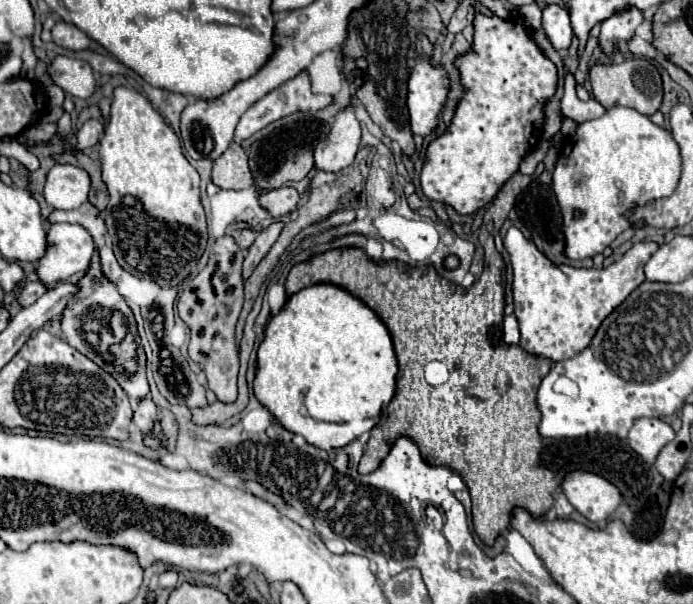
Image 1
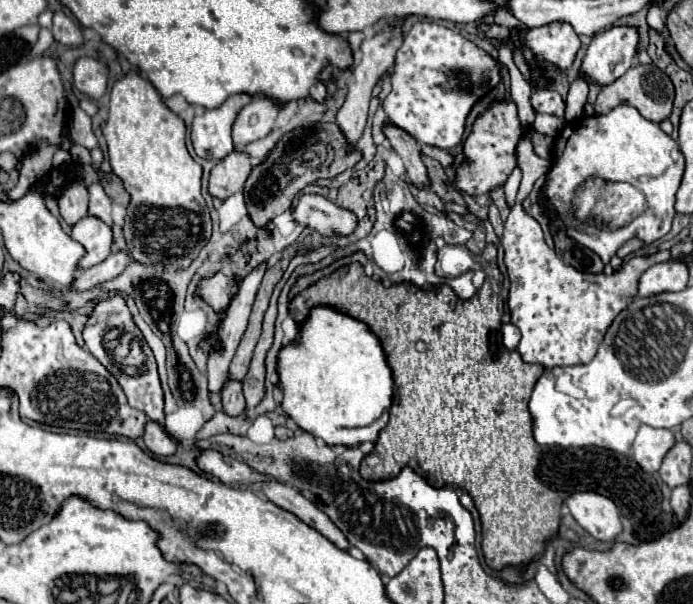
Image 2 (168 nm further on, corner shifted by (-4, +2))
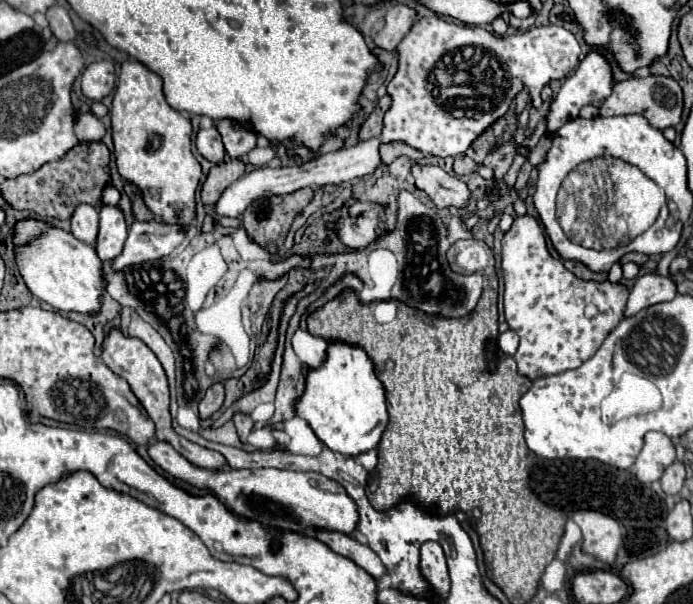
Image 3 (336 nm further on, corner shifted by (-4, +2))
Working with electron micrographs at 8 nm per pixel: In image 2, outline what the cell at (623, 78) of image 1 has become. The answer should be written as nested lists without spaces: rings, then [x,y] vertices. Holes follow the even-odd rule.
[[[653,64],[631,66],[627,70],[627,74],[623,74],[615,82],[611,82],[611,84],[607,84],[607,86],[601,88],[601,92],[597,96],[597,102],[595,102],[595,112],[597,114],[607,114],[607,112],[611,112],[613,108],[617,108],[621,104],[631,104],[647,120],[661,122],[661,120],[665,120],[671,114],[671,106],[673,106],[673,84],[671,84],[669,76],[665,72],[661,72],[657,66],[653,66]]]

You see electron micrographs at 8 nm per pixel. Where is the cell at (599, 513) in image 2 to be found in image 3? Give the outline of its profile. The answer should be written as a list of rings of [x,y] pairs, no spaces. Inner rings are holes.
[[[595,510],[575,512],[573,522],[583,532],[581,550],[603,564],[613,564],[623,542],[621,526],[613,518],[607,518],[605,514],[599,514]]]

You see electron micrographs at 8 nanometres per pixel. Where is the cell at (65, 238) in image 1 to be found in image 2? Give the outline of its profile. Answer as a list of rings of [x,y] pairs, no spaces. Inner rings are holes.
[[[85,216],[77,224],[73,224],[71,238],[85,248],[85,256],[79,260],[79,268],[91,268],[111,254],[113,232],[95,216]]]

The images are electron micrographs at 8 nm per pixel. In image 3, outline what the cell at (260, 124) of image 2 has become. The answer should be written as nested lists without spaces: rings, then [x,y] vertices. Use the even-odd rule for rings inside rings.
[[[219,120],[219,122],[215,122],[215,128],[219,130],[223,144],[225,144],[225,150],[231,158],[241,158],[243,154],[247,154],[249,150],[255,148],[257,134],[241,128],[237,122]]]

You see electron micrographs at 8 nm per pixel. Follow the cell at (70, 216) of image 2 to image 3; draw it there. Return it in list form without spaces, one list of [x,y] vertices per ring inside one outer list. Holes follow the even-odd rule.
[[[79,204],[75,208],[73,218],[71,218],[71,232],[81,242],[87,242],[87,244],[95,246],[97,232],[99,232],[99,214],[97,214],[97,210],[93,206]]]

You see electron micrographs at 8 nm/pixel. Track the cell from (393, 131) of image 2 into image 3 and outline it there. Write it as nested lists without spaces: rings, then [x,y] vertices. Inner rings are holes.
[[[415,164],[411,168],[411,174],[415,178],[417,188],[423,190],[437,204],[437,208],[451,208],[451,206],[465,208],[467,206],[471,192],[461,178],[449,176],[439,166],[421,166],[421,164]]]

